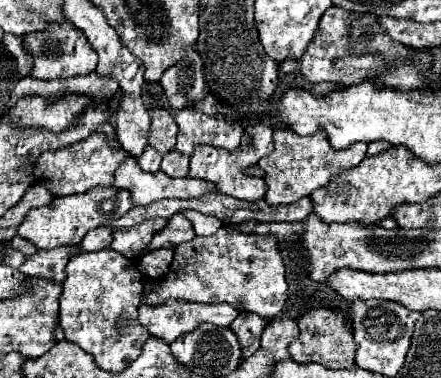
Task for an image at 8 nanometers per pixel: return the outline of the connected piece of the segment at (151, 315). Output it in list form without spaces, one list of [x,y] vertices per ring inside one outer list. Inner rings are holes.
[[[169,299],[157,307],[139,307],[139,323],[147,327],[153,337],[159,337],[167,343],[173,343],[177,337],[193,331],[205,321],[217,327],[229,327],[237,315],[239,311],[233,305],[189,303],[181,299]]]

